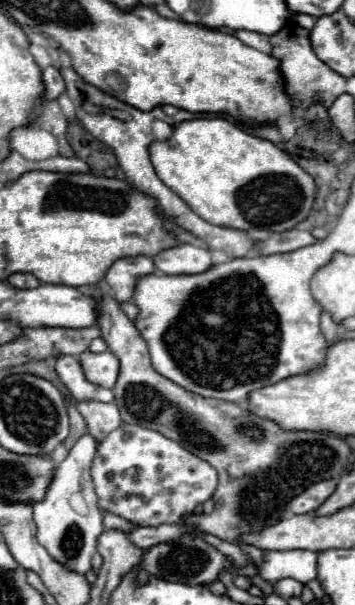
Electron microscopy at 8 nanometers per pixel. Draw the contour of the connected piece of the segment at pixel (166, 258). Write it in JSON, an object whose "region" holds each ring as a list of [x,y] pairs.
{"region":[[[179,243],[175,247],[163,249],[153,257],[155,269],[167,275],[193,275],[203,273],[213,265],[211,251],[193,243]]]}

